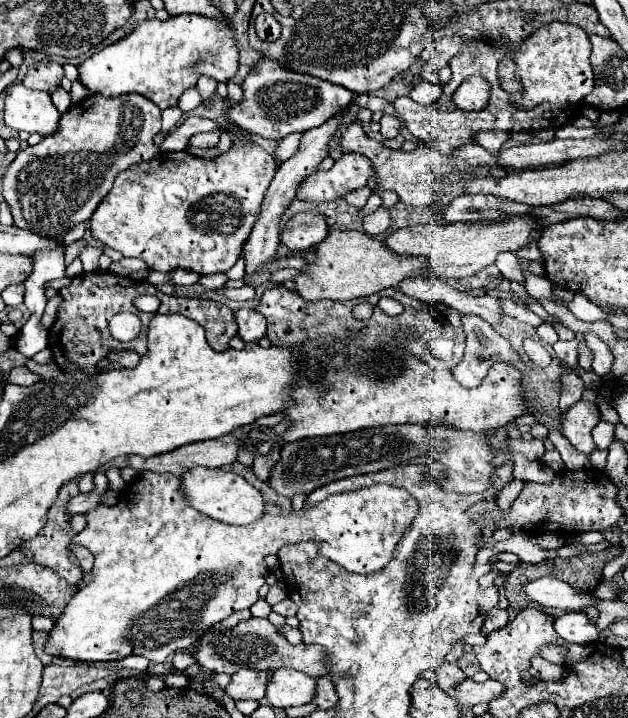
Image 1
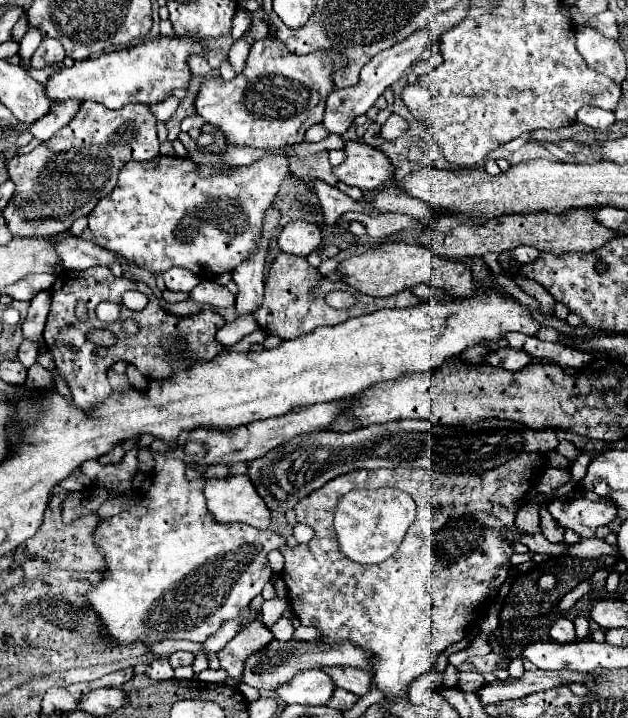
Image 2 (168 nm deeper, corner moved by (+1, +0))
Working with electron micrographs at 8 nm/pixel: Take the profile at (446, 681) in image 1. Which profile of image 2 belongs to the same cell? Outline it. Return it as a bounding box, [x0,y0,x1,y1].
[457,671,485,691]

